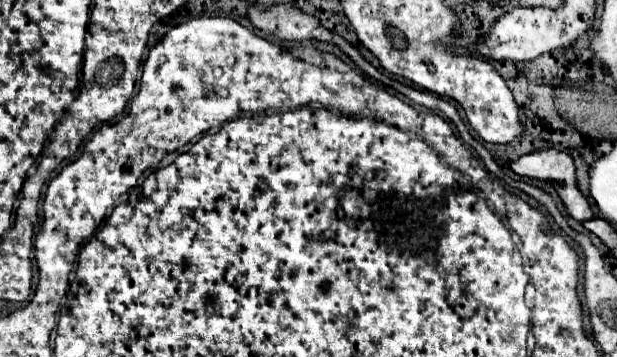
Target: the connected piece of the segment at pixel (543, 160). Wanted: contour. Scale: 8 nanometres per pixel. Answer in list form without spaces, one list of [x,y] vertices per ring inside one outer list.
[[[556,149],[536,151],[512,161],[510,169],[520,177],[540,179],[556,185],[558,195],[570,217],[574,217],[576,221],[592,219],[592,209],[576,187],[576,169],[568,153]]]

